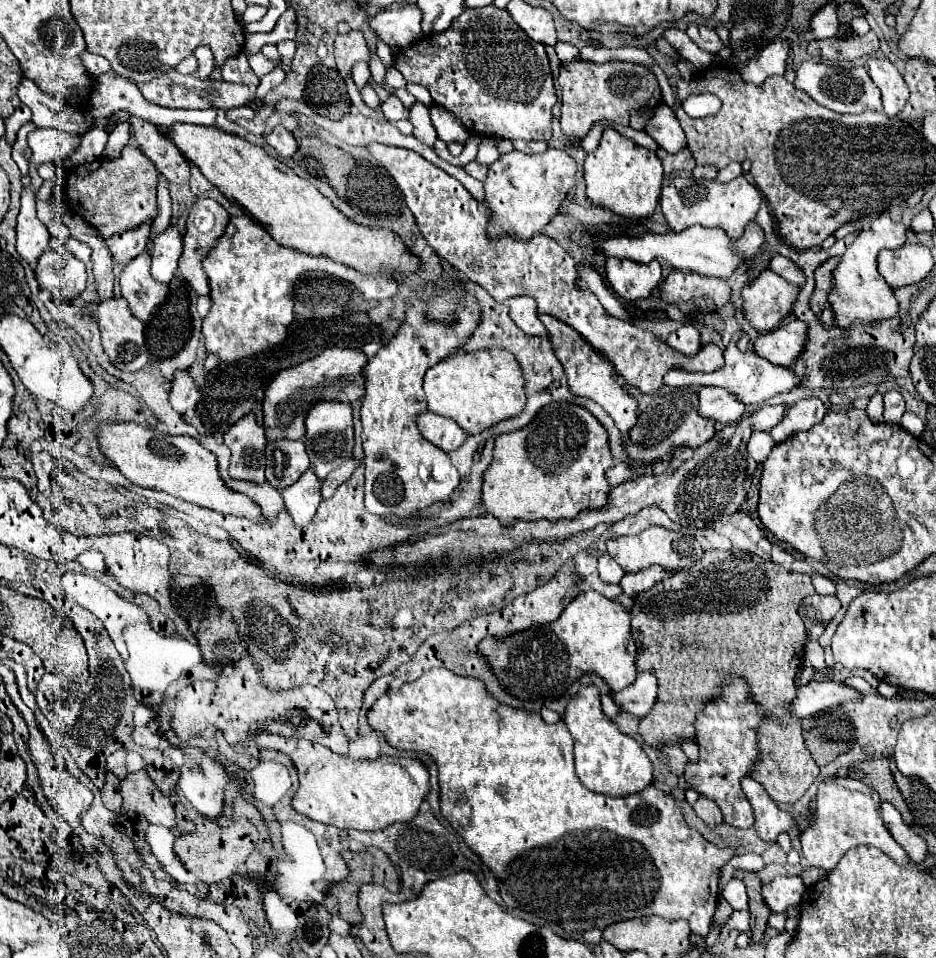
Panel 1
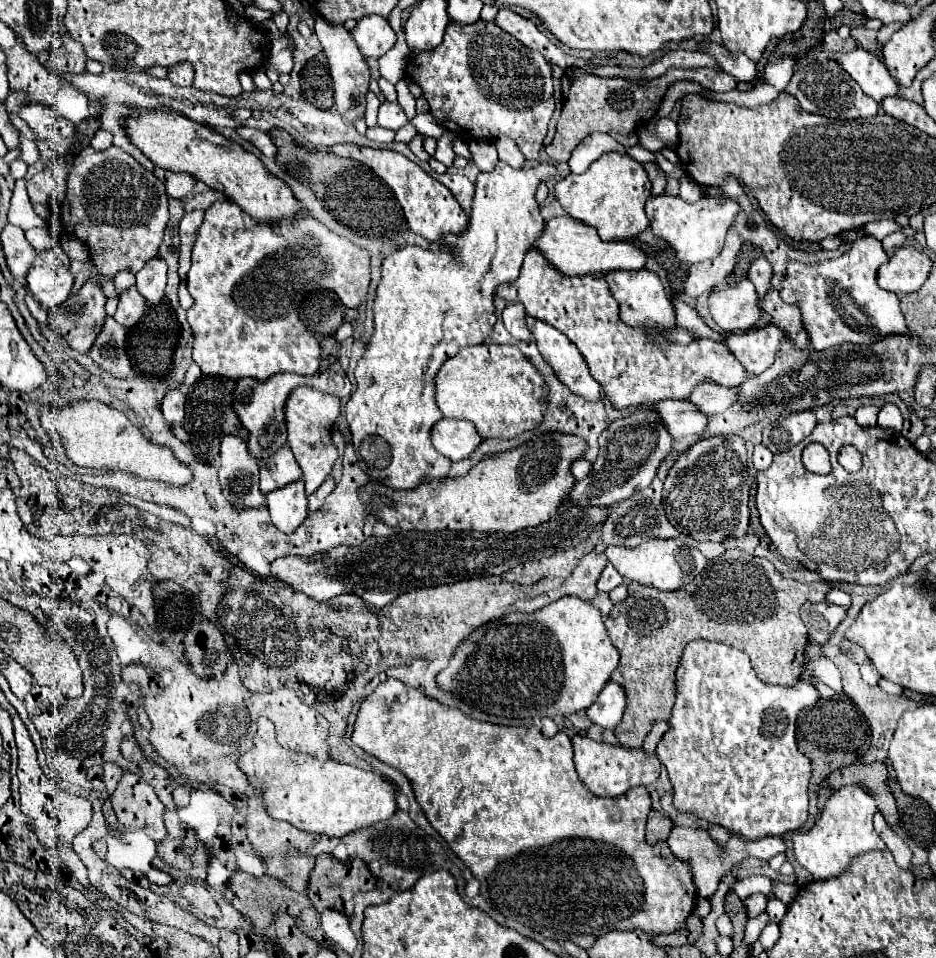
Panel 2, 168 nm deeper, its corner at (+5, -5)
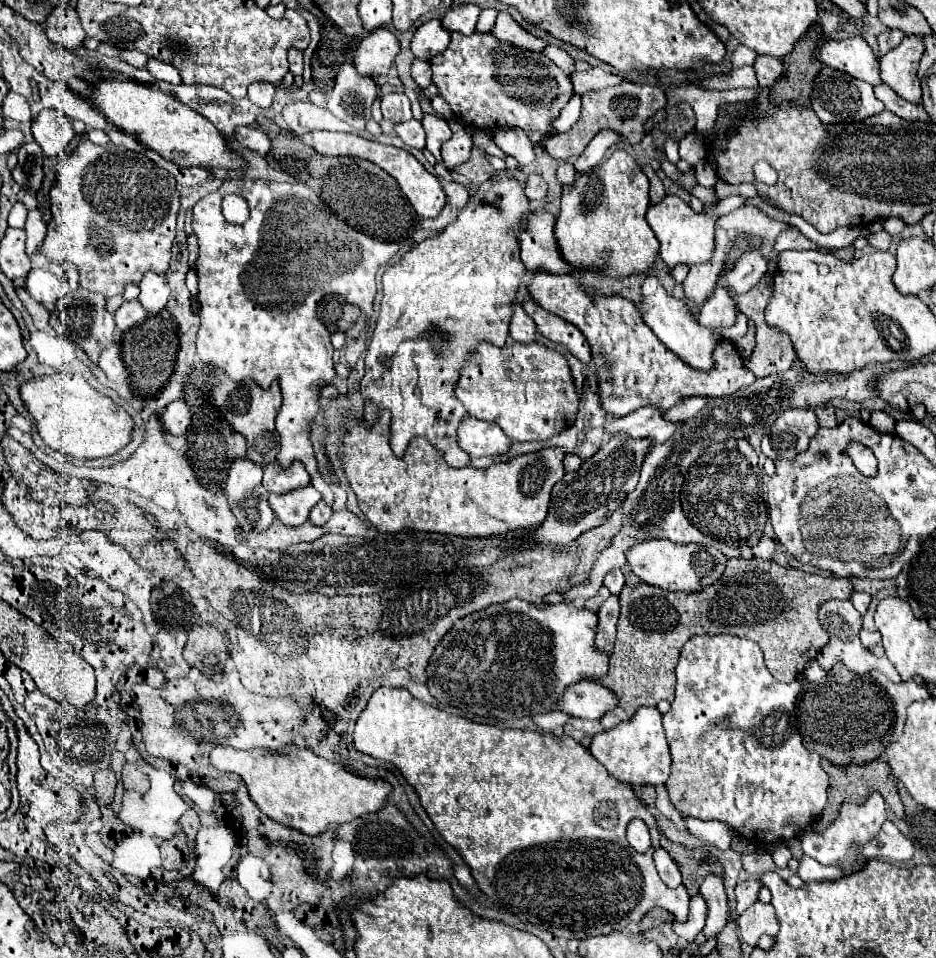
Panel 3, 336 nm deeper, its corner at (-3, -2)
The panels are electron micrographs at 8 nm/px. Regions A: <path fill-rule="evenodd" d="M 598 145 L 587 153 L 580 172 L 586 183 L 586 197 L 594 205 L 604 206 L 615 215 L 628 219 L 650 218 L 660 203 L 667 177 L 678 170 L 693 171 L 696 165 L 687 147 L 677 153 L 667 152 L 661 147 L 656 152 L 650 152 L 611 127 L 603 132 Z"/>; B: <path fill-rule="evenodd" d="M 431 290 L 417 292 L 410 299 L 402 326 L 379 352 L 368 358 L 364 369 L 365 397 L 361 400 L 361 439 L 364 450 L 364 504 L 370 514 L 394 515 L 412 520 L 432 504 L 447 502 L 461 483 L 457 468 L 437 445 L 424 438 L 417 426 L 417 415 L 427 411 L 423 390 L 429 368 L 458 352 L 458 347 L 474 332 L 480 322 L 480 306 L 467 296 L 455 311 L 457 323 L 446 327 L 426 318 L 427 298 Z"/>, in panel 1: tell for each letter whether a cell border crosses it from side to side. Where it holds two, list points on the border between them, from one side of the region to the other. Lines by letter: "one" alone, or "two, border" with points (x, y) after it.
A: two, border (656, 152), (656, 156), (662, 165), (663, 175), (666, 178)
B: one

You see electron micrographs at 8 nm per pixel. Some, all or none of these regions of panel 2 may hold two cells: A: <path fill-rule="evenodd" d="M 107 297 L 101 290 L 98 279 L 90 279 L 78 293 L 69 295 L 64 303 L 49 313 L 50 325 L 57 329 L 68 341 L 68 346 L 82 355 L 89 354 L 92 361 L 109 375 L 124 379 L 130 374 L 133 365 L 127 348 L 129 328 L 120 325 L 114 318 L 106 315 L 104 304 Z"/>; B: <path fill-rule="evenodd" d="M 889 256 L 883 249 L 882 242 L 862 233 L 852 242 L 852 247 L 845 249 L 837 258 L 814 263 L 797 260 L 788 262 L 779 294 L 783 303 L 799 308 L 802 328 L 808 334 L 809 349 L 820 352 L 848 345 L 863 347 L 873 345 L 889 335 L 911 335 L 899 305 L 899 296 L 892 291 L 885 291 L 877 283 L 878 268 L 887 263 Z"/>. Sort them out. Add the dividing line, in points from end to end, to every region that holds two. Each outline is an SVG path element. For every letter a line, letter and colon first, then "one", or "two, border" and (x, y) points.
A: two, border (107, 316), (101, 331), (89, 348), (89, 353)
B: one

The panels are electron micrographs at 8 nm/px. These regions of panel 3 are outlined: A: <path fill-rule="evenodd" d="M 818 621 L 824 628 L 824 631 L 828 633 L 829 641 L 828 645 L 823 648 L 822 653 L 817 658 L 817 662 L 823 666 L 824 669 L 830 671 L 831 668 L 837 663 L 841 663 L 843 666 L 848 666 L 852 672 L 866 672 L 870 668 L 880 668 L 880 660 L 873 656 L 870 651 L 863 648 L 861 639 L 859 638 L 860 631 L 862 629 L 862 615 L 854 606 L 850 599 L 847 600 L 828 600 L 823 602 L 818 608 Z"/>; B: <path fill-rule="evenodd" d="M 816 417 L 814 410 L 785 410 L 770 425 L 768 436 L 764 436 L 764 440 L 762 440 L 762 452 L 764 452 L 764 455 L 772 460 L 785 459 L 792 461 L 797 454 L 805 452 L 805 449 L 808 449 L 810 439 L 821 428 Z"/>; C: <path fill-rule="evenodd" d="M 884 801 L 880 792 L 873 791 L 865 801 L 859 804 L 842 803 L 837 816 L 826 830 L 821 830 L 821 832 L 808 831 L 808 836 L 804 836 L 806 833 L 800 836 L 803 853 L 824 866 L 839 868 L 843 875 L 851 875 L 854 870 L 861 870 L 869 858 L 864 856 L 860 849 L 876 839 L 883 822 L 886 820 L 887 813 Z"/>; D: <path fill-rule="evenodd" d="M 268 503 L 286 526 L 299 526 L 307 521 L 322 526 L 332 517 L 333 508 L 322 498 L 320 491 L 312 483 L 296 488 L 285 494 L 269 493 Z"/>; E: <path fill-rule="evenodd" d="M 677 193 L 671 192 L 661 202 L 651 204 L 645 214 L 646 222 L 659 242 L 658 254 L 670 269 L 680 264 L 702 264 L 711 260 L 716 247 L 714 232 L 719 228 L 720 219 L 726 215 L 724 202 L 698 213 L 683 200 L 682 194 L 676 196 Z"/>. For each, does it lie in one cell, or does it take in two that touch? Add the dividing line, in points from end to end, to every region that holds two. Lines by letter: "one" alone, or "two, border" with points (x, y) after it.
A: one
B: one
C: one
D: two, border (322, 499), (309, 511), (309, 520)
E: one

